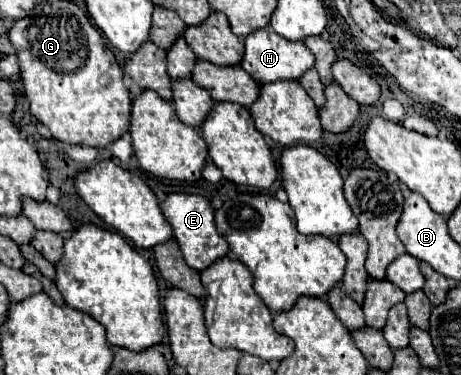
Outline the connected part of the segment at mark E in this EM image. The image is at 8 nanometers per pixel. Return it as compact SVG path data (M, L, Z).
M169 194L167 200L161 204L161 208L163 208L163 214L167 216L169 224L173 226L175 240L179 242L187 264L193 270L201 272L201 270L209 268L213 262L217 262L229 254L229 244L215 228L215 210L207 198L197 196L197 194Z

